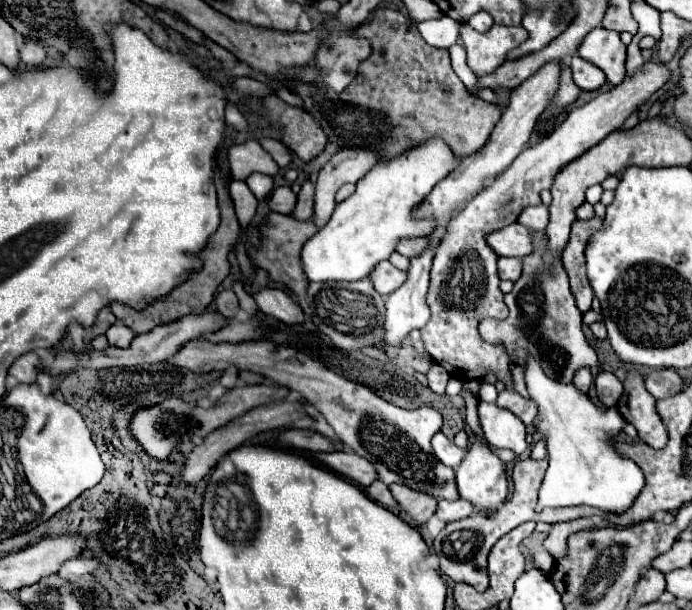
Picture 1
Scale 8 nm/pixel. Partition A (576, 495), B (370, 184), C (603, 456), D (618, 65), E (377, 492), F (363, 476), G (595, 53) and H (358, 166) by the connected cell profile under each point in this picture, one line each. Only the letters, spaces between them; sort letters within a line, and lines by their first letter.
A C
B
D G
E
F
H

